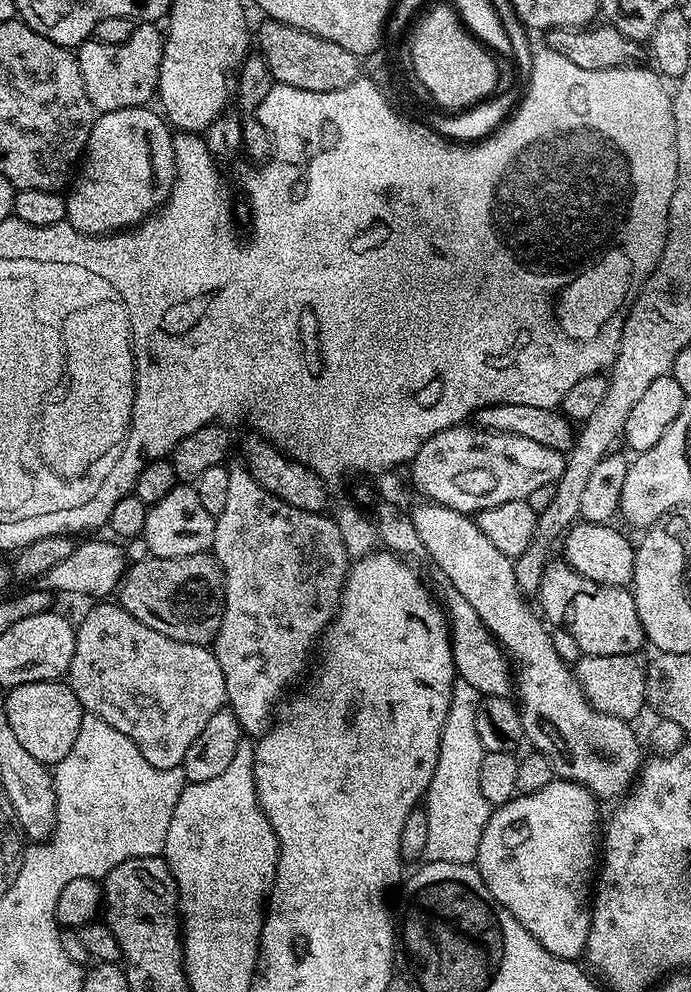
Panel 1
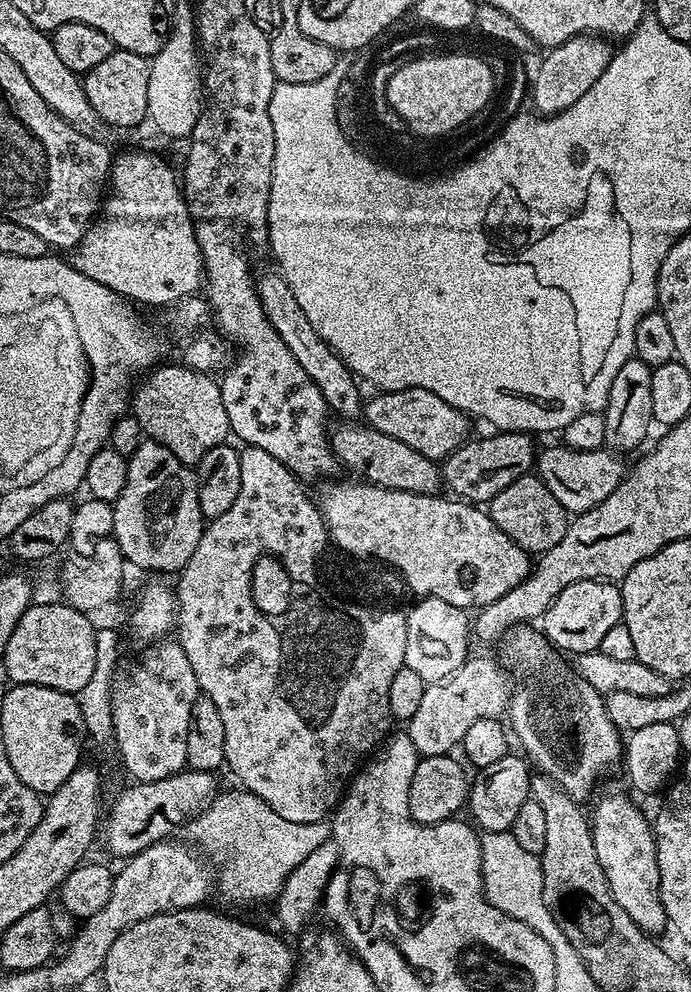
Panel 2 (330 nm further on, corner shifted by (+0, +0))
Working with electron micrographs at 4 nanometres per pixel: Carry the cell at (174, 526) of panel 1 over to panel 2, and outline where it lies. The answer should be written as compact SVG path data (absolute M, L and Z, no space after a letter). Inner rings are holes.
M147 438L141 442L138 450L134 450L134 454L128 457L126 486L122 486L122 494L118 494L118 498L112 504L112 513L114 514L114 526L112 527L111 539L116 540L125 561L131 567L133 564L134 567L141 568L144 572L172 572L172 574L181 572L186 566L186 562L190 562L190 554L194 554L194 550L198 547L198 538L202 538L206 527L204 515L198 506L198 486L196 485L195 471L189 465L183 464L178 458L174 458L174 454L170 454L170 450L166 450L166 446Z

